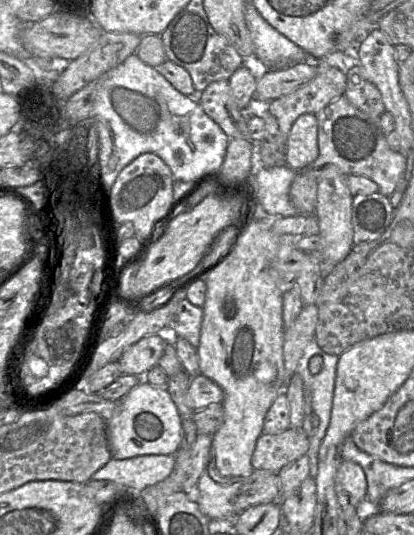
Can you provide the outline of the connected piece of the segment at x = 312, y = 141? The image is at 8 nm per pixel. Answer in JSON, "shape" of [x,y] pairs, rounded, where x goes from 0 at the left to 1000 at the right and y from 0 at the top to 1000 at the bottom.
{"shape":[[[732,213],[705,234],[691,269],[691,308],[725,320],[771,290],[768,222],[761,213]]]}

